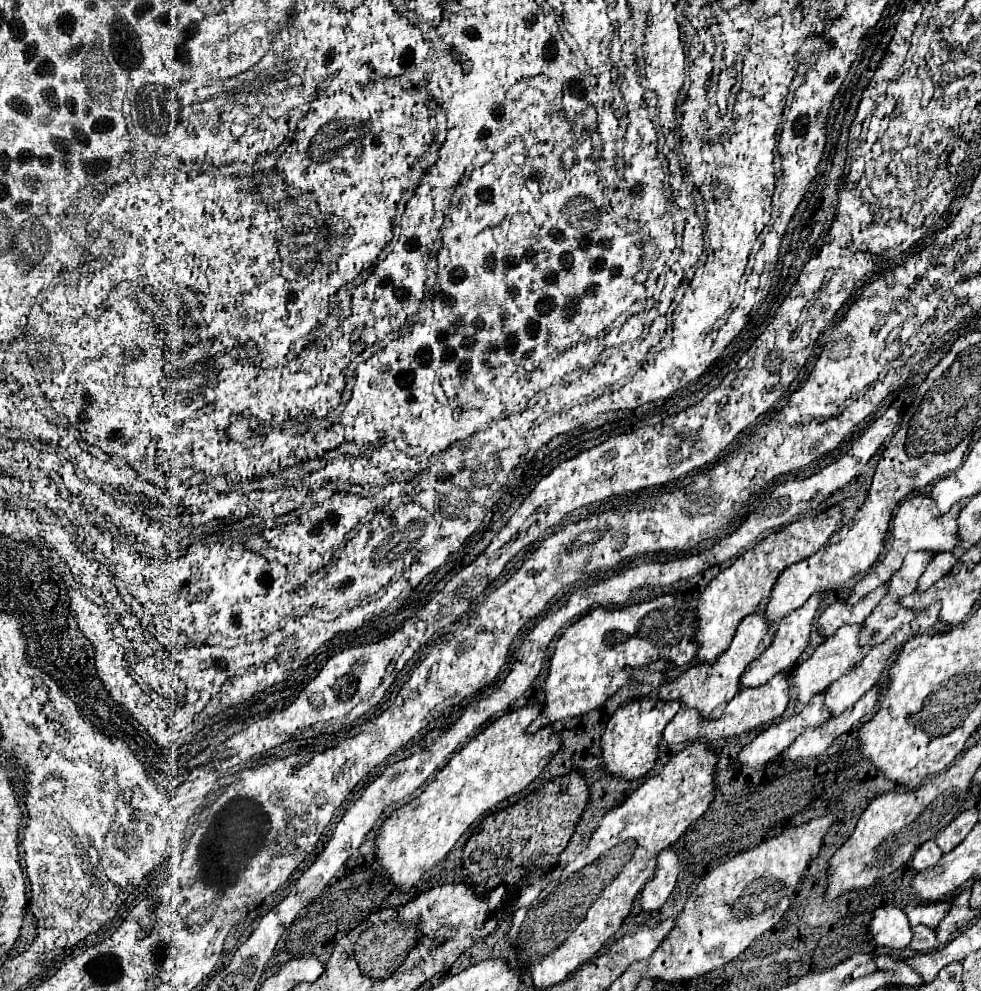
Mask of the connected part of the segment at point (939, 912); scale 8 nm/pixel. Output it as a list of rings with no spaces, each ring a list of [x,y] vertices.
[[[937,901],[937,903],[919,903],[919,905],[907,905],[903,911],[909,917],[911,927],[917,925],[927,925],[927,927],[937,927],[945,913],[949,911],[951,903],[949,901]]]

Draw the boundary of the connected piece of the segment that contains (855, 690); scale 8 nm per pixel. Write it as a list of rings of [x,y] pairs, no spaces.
[[[891,635],[885,643],[881,643],[881,645],[877,645],[877,647],[873,647],[873,651],[871,653],[867,653],[865,655],[865,659],[861,661],[861,665],[857,665],[855,667],[855,671],[851,671],[849,675],[845,675],[845,677],[841,677],[837,683],[833,683],[831,687],[827,687],[825,689],[825,701],[823,701],[823,705],[825,705],[825,709],[829,709],[831,711],[831,717],[833,715],[839,715],[841,711],[845,711],[847,707],[851,707],[859,697],[863,697],[873,685],[875,685],[875,681],[879,679],[879,675],[881,675],[881,671],[883,671],[883,667],[887,665],[887,661],[889,661],[889,657],[893,655],[893,653],[897,653],[897,649],[903,645],[903,641],[899,639],[899,635],[897,635],[897,639],[895,639],[895,635]]]

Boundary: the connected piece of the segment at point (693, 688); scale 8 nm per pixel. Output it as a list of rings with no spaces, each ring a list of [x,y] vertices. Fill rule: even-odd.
[[[761,603],[759,609],[749,615],[749,619],[739,623],[737,633],[735,633],[729,649],[713,665],[709,665],[709,667],[705,667],[705,665],[691,667],[685,673],[681,673],[677,679],[673,679],[669,683],[663,683],[659,687],[657,699],[661,699],[661,701],[679,701],[681,707],[685,707],[685,709],[697,709],[703,719],[719,719],[721,711],[725,709],[729,699],[733,699],[733,695],[737,695],[737,679],[741,677],[741,671],[745,671],[745,667],[753,659],[757,659],[757,655],[761,655],[761,651],[769,645],[769,639],[773,637],[775,625],[769,625],[763,619],[763,607],[765,605]]]

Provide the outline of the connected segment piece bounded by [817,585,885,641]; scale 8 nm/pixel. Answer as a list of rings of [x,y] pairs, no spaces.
[[[885,585],[877,587],[873,593],[869,593],[865,599],[861,599],[853,607],[845,607],[843,601],[835,601],[817,619],[817,633],[823,637],[823,641],[827,641],[831,635],[835,635],[835,631],[839,627],[865,621],[867,615],[871,613],[871,609],[879,603],[879,599],[883,595],[885,595]]]

